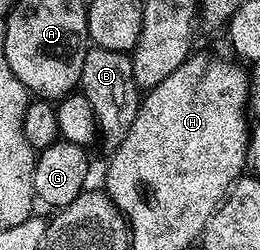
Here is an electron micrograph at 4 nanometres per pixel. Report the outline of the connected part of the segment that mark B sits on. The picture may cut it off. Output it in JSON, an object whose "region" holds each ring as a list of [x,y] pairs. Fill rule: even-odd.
{"region":[[[90,47],[83,59],[83,75],[79,86],[97,115],[100,136],[110,147],[123,143],[137,109],[141,106],[142,94],[133,78],[133,59],[129,53],[107,51]]]}

